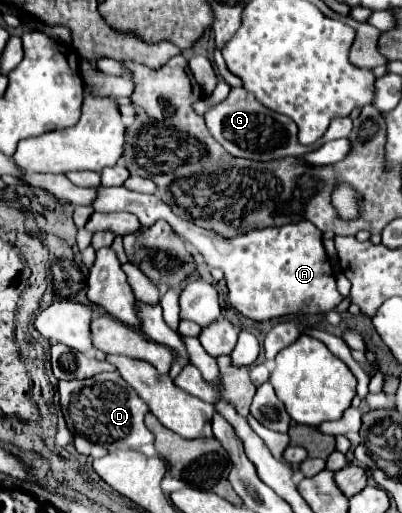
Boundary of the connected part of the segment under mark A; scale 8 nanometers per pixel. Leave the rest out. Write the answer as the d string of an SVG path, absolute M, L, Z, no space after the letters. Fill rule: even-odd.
M97 187L95 191L97 197L91 203L95 211L127 211L137 215L143 227L153 225L157 219L165 219L177 235L187 239L203 255L209 267L217 267L225 273L229 303L249 319L265 321L321 315L333 311L343 301L321 243L321 231L309 221L271 229L253 229L235 239L225 239L177 217L157 195L135 193L125 187Z

